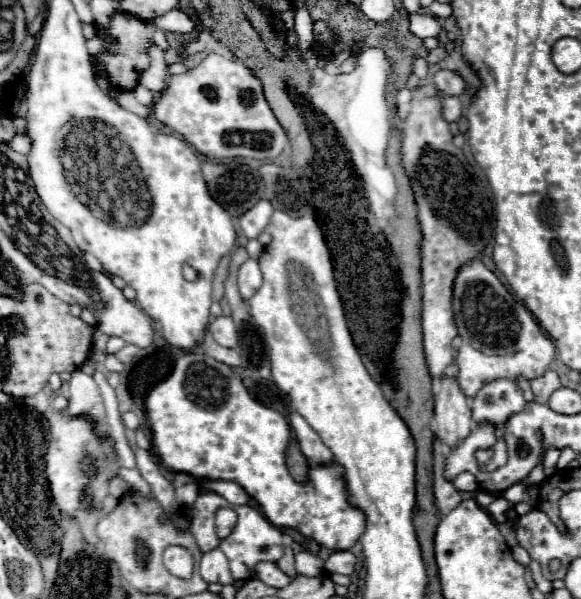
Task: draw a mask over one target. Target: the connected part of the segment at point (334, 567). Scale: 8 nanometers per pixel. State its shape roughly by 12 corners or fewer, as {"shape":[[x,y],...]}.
{"shape":[[350,551],[332,553],[326,571],[352,575],[356,557]]}

